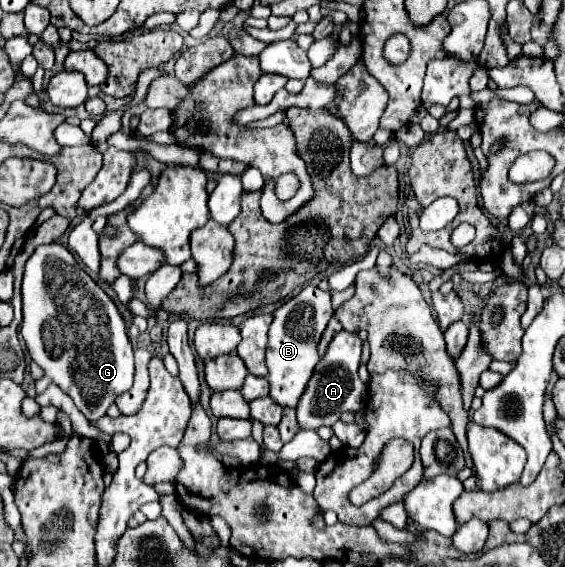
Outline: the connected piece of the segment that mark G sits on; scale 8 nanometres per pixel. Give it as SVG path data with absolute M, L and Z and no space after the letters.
M58 241L36 247L36 251L26 261L22 299L24 299L24 307L22 307L24 321L20 333L26 341L26 349L30 357L44 369L44 373L66 395L72 397L74 405L86 415L90 423L102 419L108 407L116 401L116 397L122 395L132 385L132 375L134 375L132 345L128 341L126 325L116 305L92 281L92 277L76 263L72 253Z

